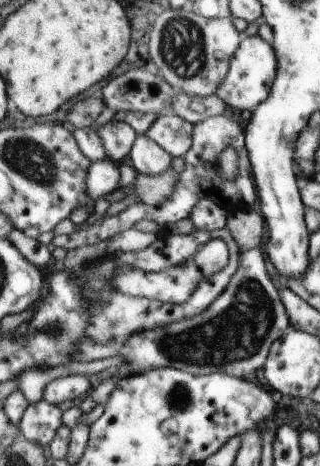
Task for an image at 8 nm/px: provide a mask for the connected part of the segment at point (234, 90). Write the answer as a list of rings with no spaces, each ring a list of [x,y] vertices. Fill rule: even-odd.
[[[258,35],[242,39],[236,53],[229,59],[229,71],[214,95],[229,105],[231,109],[251,112],[261,101],[266,99],[276,73],[276,58],[272,46],[259,38]]]

